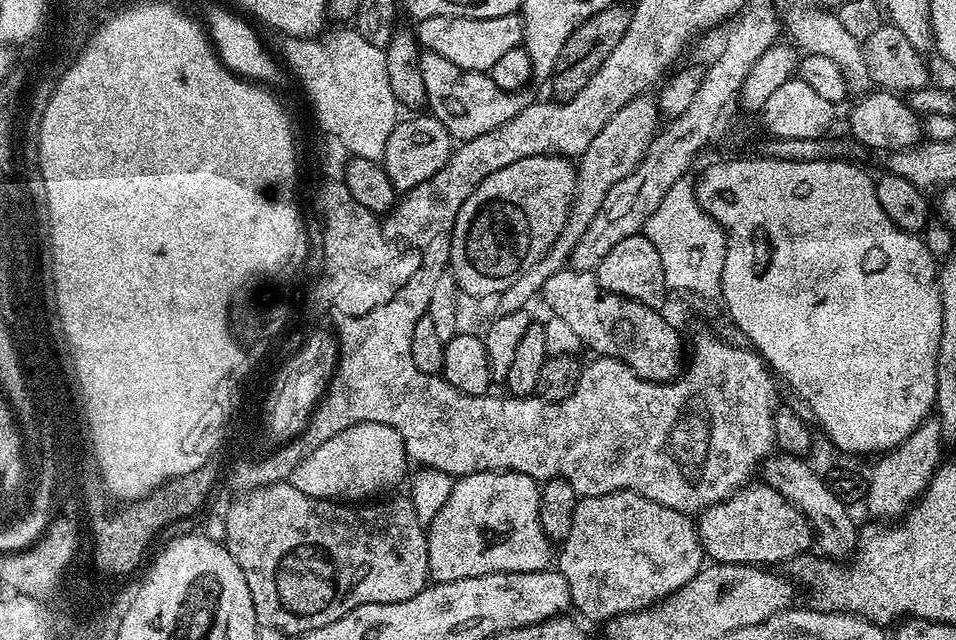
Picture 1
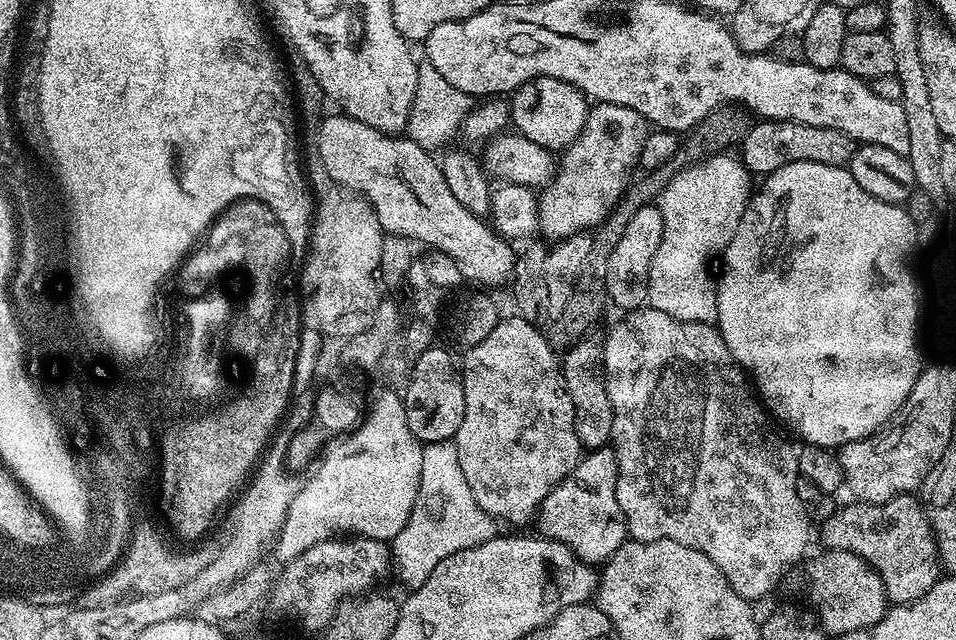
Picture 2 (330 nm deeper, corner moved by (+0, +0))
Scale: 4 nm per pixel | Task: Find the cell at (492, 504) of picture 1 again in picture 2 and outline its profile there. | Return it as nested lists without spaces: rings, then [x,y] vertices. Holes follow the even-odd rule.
[[[610,446],[603,448],[593,448],[574,466],[574,470],[565,478],[561,484],[554,486],[550,494],[541,502],[538,515],[534,524],[537,524],[539,535],[546,540],[562,542],[573,554],[575,554],[583,564],[593,566],[603,565],[622,546],[625,540],[629,539],[628,524],[624,521],[622,510],[618,506],[618,494],[616,493],[616,483],[618,482],[618,462],[616,461],[616,451]]]

